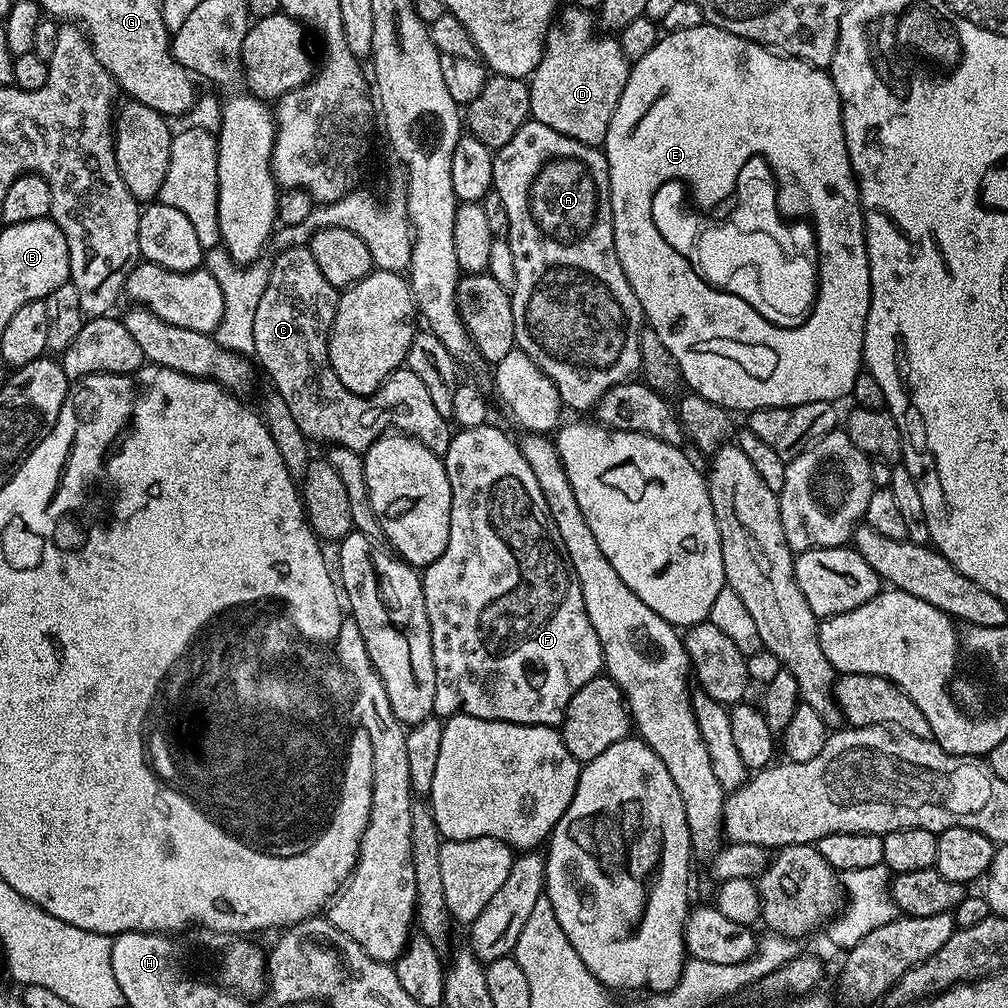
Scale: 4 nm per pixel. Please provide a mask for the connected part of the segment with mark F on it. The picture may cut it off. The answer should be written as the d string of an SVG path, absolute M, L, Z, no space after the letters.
M488 422L477 427L459 429L453 435L448 449L442 454L442 459L446 478L450 478L450 494L452 495L450 498L450 538L446 542L446 550L442 550L439 558L422 572L424 609L430 626L434 674L436 675L434 713L440 718L462 715L515 724L559 726L564 722L564 715L574 694L578 694L578 690L582 690L586 682L601 675L604 666L604 651L598 642L598 634L594 634L594 626L590 626L590 618L582 602L582 590L578 586L574 566L570 566L570 554L566 554L562 534L558 534L558 526L554 526L554 518L550 518L550 506L546 506L546 498L542 498L538 478L534 478L534 470L530 470L530 462L526 462L526 458L520 453L519 443Z

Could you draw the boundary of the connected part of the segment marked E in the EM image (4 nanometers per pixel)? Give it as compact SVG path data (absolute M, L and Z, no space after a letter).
M707 22L694 26L694 30L678 30L661 35L654 50L635 61L628 69L628 81L622 90L622 98L618 98L618 106L614 110L614 118L610 118L610 130L606 130L606 138L602 151L608 159L608 193L612 207L612 221L614 222L614 246L618 250L618 262L622 262L622 270L626 270L626 282L630 282L630 290L638 294L638 302L644 311L647 327L662 338L666 350L674 354L678 366L684 375L684 383L695 395L706 398L718 406L729 410L737 408L741 414L747 414L759 408L785 408L798 406L806 402L840 402L840 399L851 397L852 387L862 371L864 364L864 331L866 318L870 310L872 287L870 286L870 266L868 265L868 251L864 241L864 214L860 210L860 189L856 186L856 175L852 173L852 163L846 150L846 138L842 126L842 110L840 109L840 95L834 86L831 75L823 68L815 68L805 60L796 60L792 56L777 54L773 49L755 44L752 40L742 38L738 34L730 34L718 26Z

